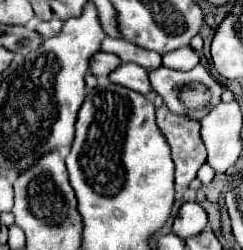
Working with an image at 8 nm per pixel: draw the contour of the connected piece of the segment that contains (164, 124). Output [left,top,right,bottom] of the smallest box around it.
[157,105,207,187]

